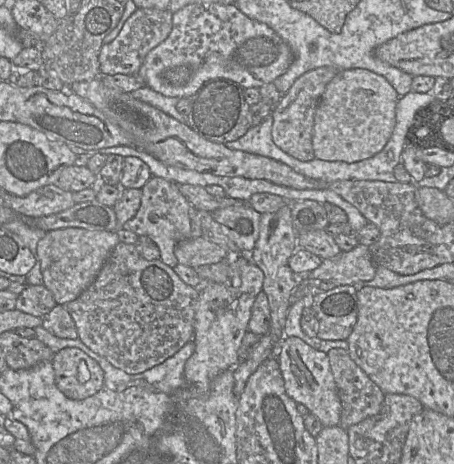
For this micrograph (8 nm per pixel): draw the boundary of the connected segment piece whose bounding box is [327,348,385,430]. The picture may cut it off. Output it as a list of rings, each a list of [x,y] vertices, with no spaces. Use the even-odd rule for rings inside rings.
[[[333,348],[327,353],[342,405],[340,425],[345,430],[381,410],[385,394],[351,359],[348,351]]]

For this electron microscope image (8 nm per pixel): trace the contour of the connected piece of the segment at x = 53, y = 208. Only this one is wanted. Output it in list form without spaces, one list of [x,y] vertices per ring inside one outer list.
[[[54,184],[38,188],[26,196],[4,193],[2,201],[19,215],[41,217],[64,211],[75,204],[73,193]]]

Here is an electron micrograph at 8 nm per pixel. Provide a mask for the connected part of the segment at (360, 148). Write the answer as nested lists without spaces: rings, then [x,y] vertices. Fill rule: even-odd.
[[[360,68],[340,70],[327,84],[314,115],[315,158],[355,163],[379,153],[393,133],[399,97],[392,85],[374,72]]]

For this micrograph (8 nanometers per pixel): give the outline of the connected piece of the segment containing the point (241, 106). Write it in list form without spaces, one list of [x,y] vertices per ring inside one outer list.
[[[227,79],[207,82],[187,98],[191,106],[188,126],[204,139],[215,143],[226,144],[241,138],[252,127],[251,106],[245,100],[244,90]]]

